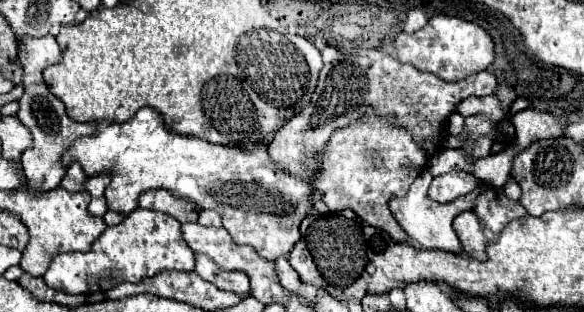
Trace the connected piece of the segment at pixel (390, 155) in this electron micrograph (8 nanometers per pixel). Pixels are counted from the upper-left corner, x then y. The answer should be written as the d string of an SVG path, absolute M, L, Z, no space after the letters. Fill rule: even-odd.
M366 109L366 121L356 121L332 133L312 183L324 195L322 201L330 211L352 209L360 219L386 231L392 241L408 241L402 227L394 221L388 203L390 197L406 197L424 165L426 155L414 145L414 137L410 137L406 129L394 129L394 125L386 125L382 117L374 119L374 109Z

